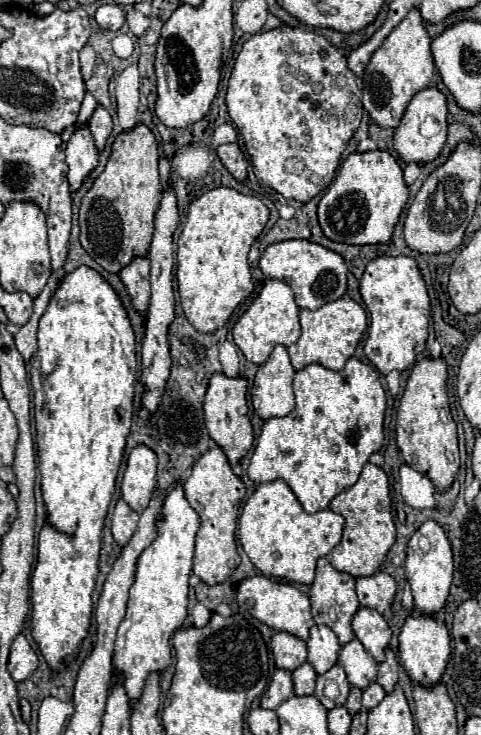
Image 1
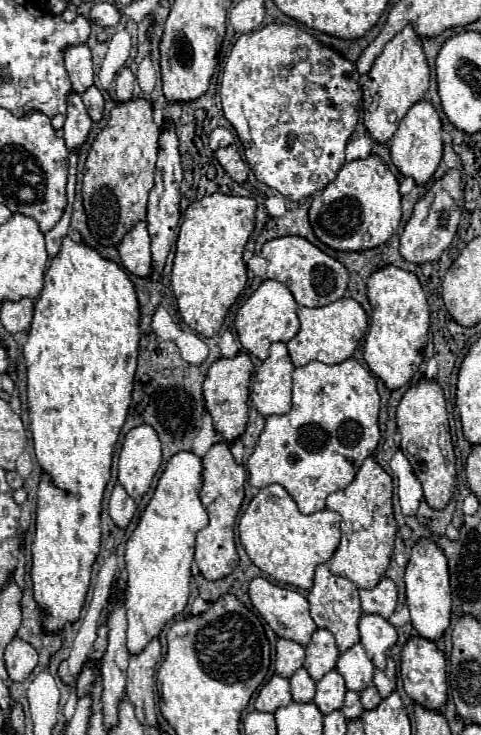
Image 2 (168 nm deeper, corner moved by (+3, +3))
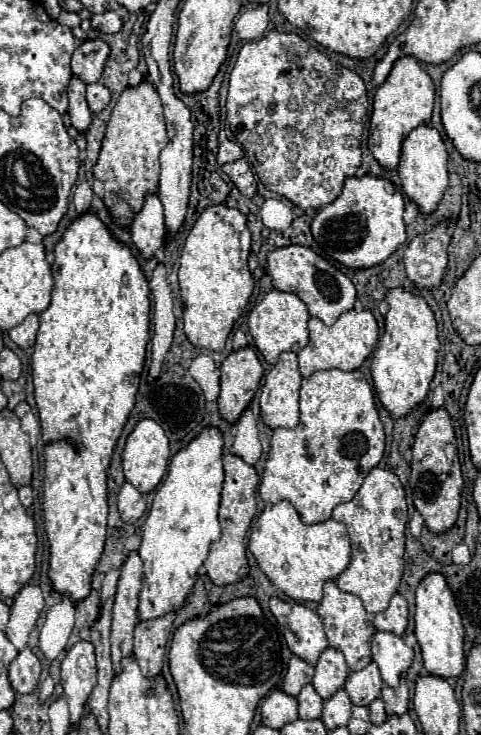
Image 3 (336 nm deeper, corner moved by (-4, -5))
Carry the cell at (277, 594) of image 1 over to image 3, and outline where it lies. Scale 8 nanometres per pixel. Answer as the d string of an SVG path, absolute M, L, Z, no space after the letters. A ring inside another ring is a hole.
M278 597L270 599L270 609L282 627L290 651L316 665L320 653L328 647L320 617L302 603L286 603Z

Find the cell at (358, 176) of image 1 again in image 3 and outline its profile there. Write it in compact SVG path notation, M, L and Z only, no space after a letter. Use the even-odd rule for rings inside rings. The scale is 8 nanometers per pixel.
M350 177L338 199L314 215L312 235L328 257L352 269L368 269L386 261L406 241L402 215L404 197L388 179Z

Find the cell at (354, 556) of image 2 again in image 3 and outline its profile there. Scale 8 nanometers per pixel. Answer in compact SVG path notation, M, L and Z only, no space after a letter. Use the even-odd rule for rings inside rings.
M370 469L354 499L334 507L332 519L344 523L352 545L358 545L352 547L352 561L336 577L336 585L342 591L360 597L368 613L382 613L388 609L392 595L398 591L404 571L404 531L408 523L408 509L400 479L388 469Z

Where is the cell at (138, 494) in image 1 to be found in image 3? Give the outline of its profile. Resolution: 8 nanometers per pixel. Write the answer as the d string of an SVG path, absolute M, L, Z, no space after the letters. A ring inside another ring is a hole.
M142 419L134 431L126 439L126 447L122 453L122 469L126 481L132 483L140 493L152 491L164 477L170 459L170 442L164 429L154 419Z

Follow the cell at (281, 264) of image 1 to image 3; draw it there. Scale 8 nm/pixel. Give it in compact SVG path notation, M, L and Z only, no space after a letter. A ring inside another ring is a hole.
M288 245L288 247L280 247L280 249L272 251L268 255L266 271L270 273L272 285L278 291L296 293L306 303L310 315L322 319L326 325L334 325L342 313L346 313L354 307L356 289L354 289L352 281L342 271L338 271L332 263L328 263L324 257L316 255L308 247Z

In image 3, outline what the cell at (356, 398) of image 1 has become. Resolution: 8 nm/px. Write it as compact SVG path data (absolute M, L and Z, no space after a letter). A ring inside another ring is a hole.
M326 369L316 371L308 379L302 379L300 389L300 425L296 429L276 429L272 435L270 457L264 469L264 483L260 481L260 497L268 505L290 501L302 523L314 525L332 518L332 509L350 501L366 479L368 471L378 465L384 455L384 429L376 411L372 387L360 371Z

